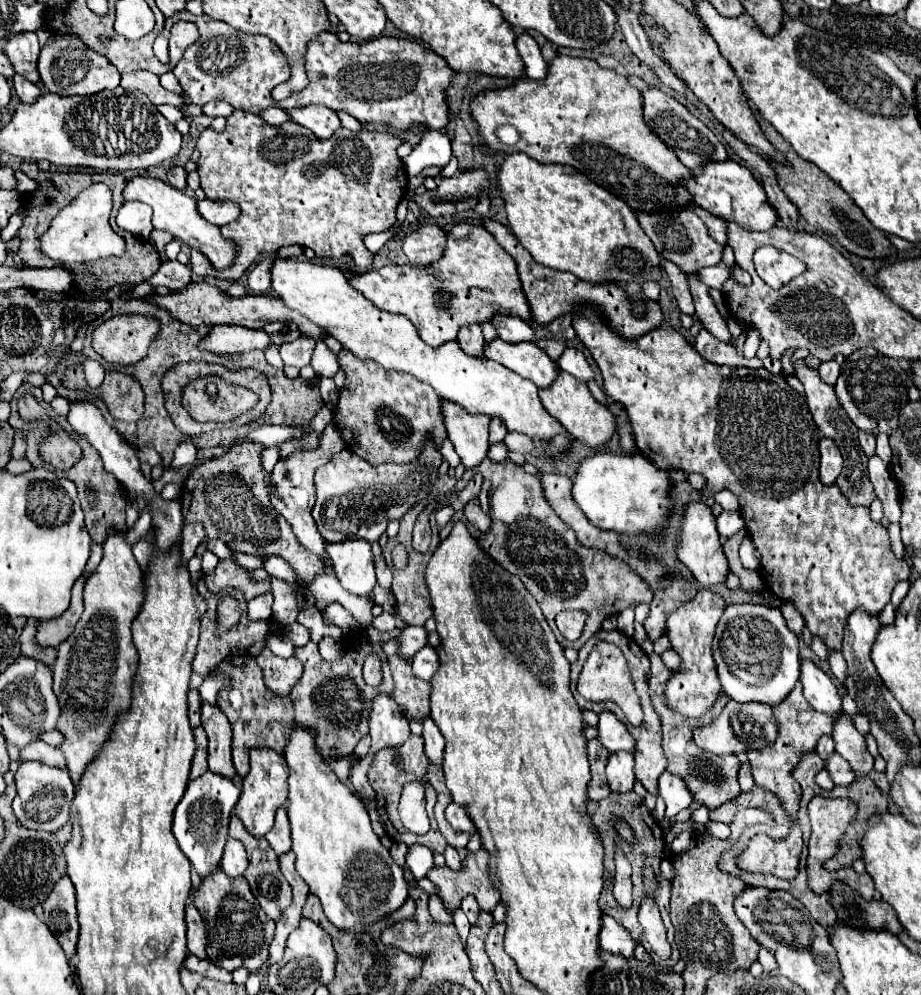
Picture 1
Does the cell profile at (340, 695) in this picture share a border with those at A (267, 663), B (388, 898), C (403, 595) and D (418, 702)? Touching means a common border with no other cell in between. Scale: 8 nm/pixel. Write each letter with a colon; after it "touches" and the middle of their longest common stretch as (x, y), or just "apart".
A: touches (301, 674)
B: touches (314, 739)
C: apart
D: touches (392, 685)

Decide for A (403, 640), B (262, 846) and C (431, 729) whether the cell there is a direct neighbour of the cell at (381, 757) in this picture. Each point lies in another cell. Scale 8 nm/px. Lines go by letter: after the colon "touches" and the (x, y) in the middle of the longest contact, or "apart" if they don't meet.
A: apart
B: apart
C: touches (424, 749)

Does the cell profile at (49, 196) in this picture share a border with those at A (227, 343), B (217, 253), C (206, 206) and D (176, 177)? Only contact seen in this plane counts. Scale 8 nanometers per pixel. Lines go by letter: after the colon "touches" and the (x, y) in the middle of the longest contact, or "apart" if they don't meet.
A: apart
B: touches (123, 190)
C: apart
D: apart

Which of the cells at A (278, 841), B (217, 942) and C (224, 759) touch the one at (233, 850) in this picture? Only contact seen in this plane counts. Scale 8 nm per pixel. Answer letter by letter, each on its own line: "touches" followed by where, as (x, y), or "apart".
A: apart
B: touches (227, 874)
C: apart

